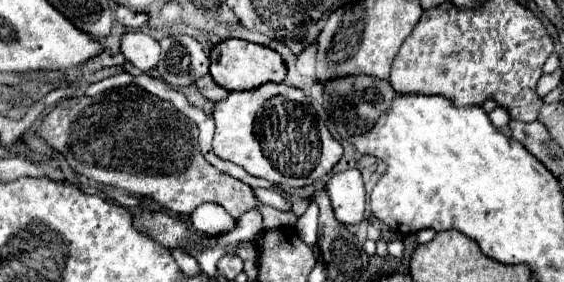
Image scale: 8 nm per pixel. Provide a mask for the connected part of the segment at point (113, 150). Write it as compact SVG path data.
M123 85L115 89L107 89L99 93L97 97L71 97L61 101L43 121L39 129L39 137L43 137L49 145L53 145L57 151L65 155L71 169L95 179L97 183L111 185L125 189L133 195L143 195L153 201L157 201L161 207L175 211L179 215L191 215L199 205L203 203L217 203L221 205L235 221L251 209L257 209L263 215L263 229L279 229L295 221L293 215L283 213L279 209L273 209L269 205L263 205L253 189L239 179L217 171L213 165L205 161L199 149L199 129L197 125L177 111L169 101L161 101L159 97L143 91L137 85Z

